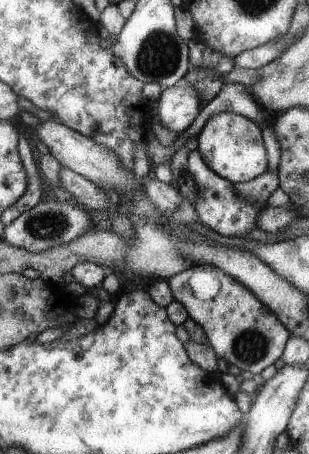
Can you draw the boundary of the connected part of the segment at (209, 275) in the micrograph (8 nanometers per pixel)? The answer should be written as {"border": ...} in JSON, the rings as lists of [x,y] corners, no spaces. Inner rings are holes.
{"border":[[[209,264],[192,265],[190,268],[171,276],[168,280],[174,301],[186,308],[189,317],[197,322],[207,334],[208,344],[214,349],[218,358],[224,358],[236,371],[250,370],[252,374],[261,373],[266,367],[282,356],[286,341],[291,332],[282,321],[256,295],[235,277],[226,271]]]}

